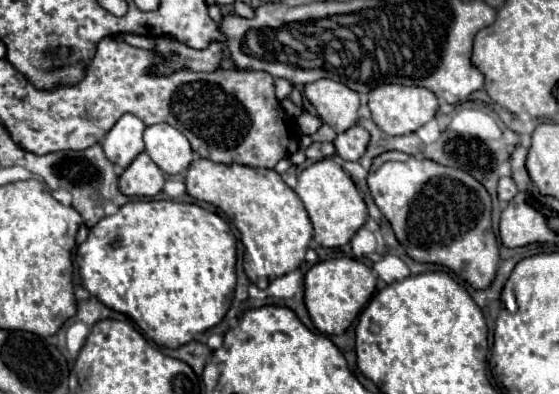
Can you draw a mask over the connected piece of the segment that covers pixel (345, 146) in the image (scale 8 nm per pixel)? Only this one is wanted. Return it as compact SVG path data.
M353 125L347 131L339 133L333 141L337 155L345 161L357 161L365 153L367 143L369 143L369 131L365 131L359 125Z

